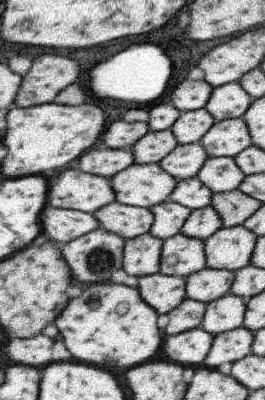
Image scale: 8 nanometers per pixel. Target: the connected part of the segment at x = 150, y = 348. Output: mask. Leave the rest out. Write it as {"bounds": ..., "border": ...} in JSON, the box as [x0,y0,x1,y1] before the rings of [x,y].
{"bounds":[53,283,161,367],"border":[[[103,283],[91,285],[79,297],[71,299],[53,323],[59,329],[67,351],[75,359],[89,363],[109,361],[115,367],[133,367],[151,359],[161,345],[161,333],[155,319],[157,313],[139,299],[137,289]]]}

